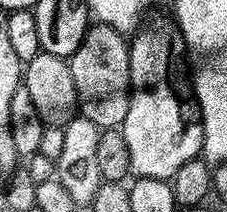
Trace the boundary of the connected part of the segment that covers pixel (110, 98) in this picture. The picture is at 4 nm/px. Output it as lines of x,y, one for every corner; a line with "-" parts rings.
95,22
86,31
79,49
70,57
72,79
76,84
79,114
82,114
100,129
121,126
128,113
130,100
130,51
127,38
104,23

